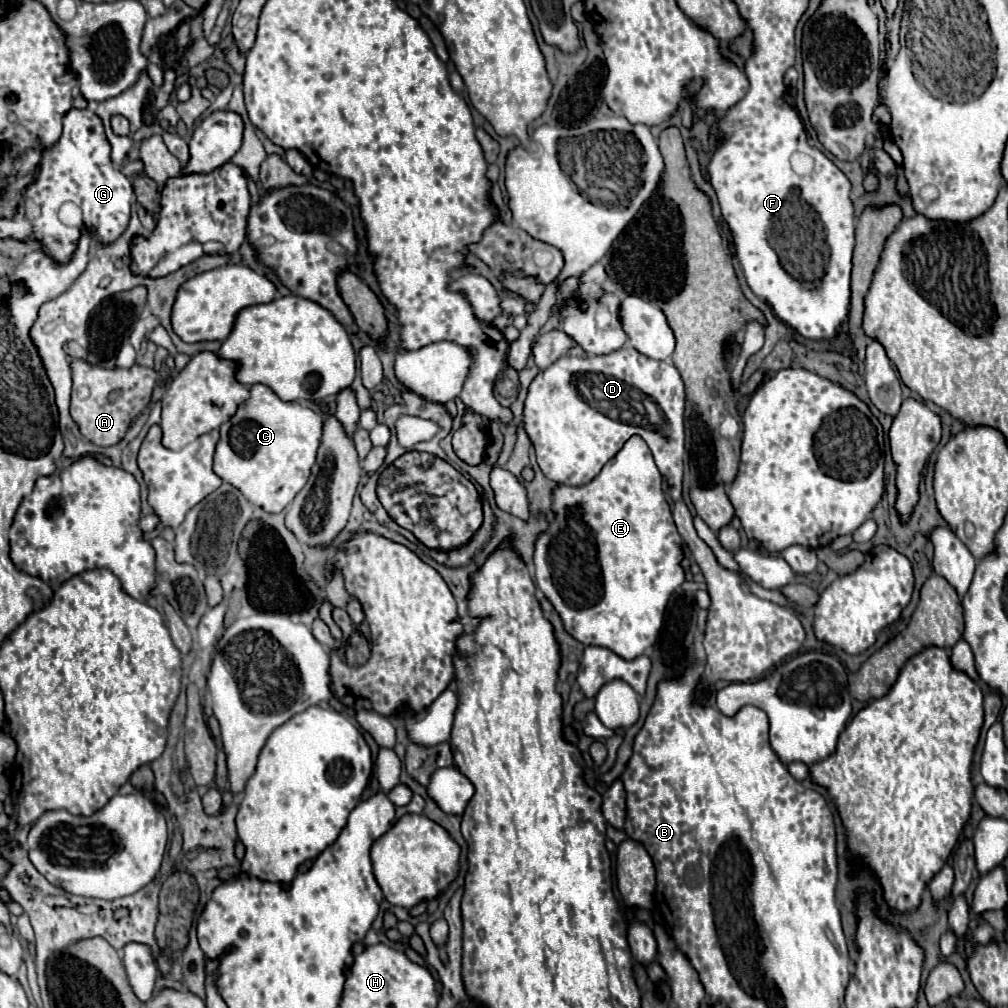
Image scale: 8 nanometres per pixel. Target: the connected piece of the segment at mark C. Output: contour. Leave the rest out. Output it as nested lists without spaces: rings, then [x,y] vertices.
[[[253,384],[249,398],[221,424],[213,472],[233,484],[255,506],[281,512],[305,486],[319,448],[323,418],[299,402],[285,402],[265,384]]]

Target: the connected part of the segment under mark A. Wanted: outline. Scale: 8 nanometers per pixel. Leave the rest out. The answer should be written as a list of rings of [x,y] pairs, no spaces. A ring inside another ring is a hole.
[[[73,360],[73,394],[71,394],[71,416],[79,424],[81,434],[97,446],[113,446],[123,440],[135,416],[139,416],[149,400],[159,374],[153,368],[133,364],[131,368],[99,368],[83,360]],[[119,388],[121,396],[109,402],[109,392]]]

